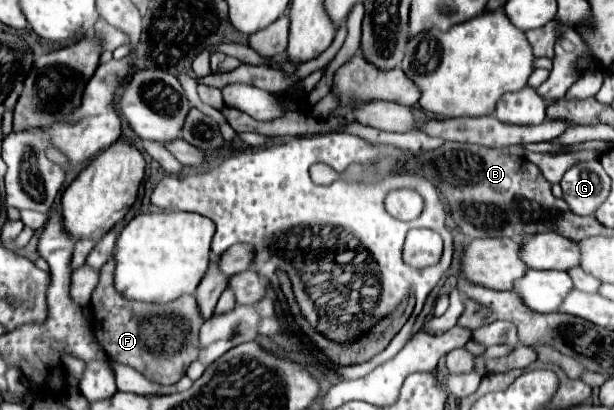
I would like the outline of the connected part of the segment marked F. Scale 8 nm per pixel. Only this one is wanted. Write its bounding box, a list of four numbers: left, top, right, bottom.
[92,260,204,384]

